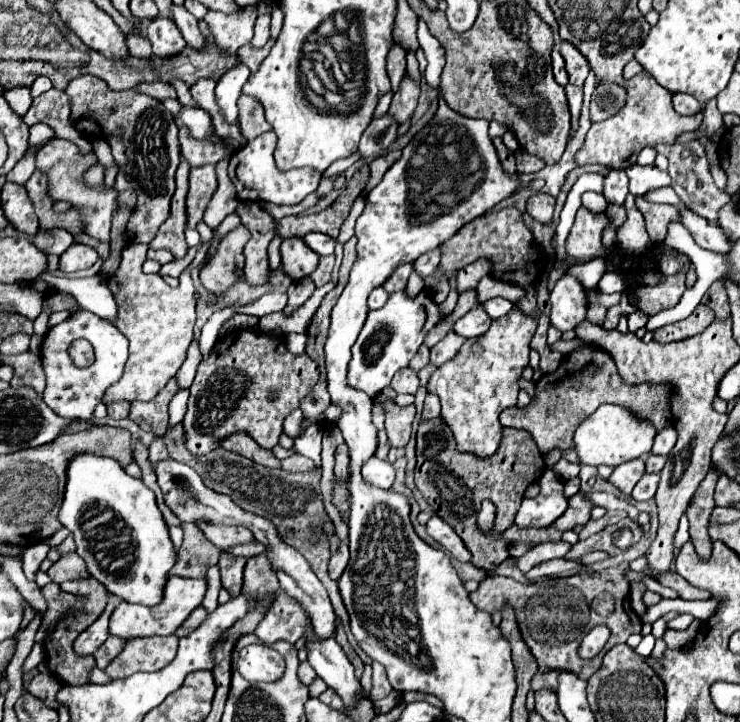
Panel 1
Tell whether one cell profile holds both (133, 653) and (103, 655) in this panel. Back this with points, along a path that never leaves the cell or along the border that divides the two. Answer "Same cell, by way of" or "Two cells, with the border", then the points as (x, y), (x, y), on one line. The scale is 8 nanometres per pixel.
Two cells, with the border (104, 670), (123, 651), (127, 640)

